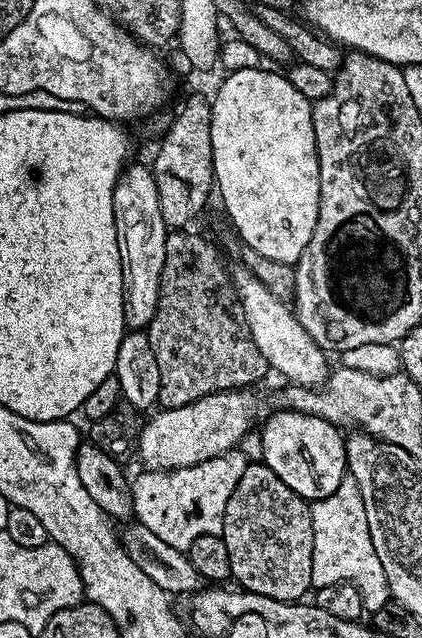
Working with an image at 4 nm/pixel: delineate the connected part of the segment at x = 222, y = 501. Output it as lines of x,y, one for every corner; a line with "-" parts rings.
235,449
228,457
209,459
179,471
139,470
139,475
132,479
137,522
152,529
168,545
185,552
189,552
190,542
196,537
221,535
225,505
248,464
247,457
240,452

